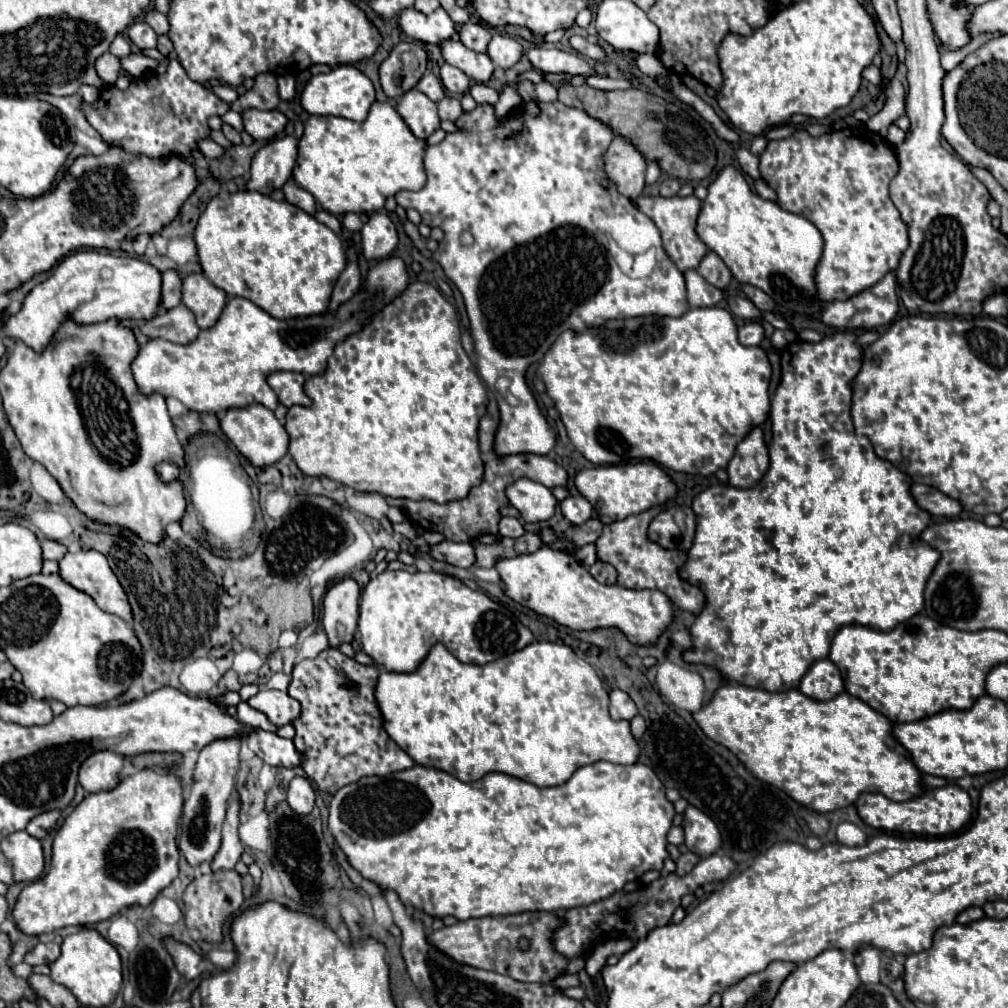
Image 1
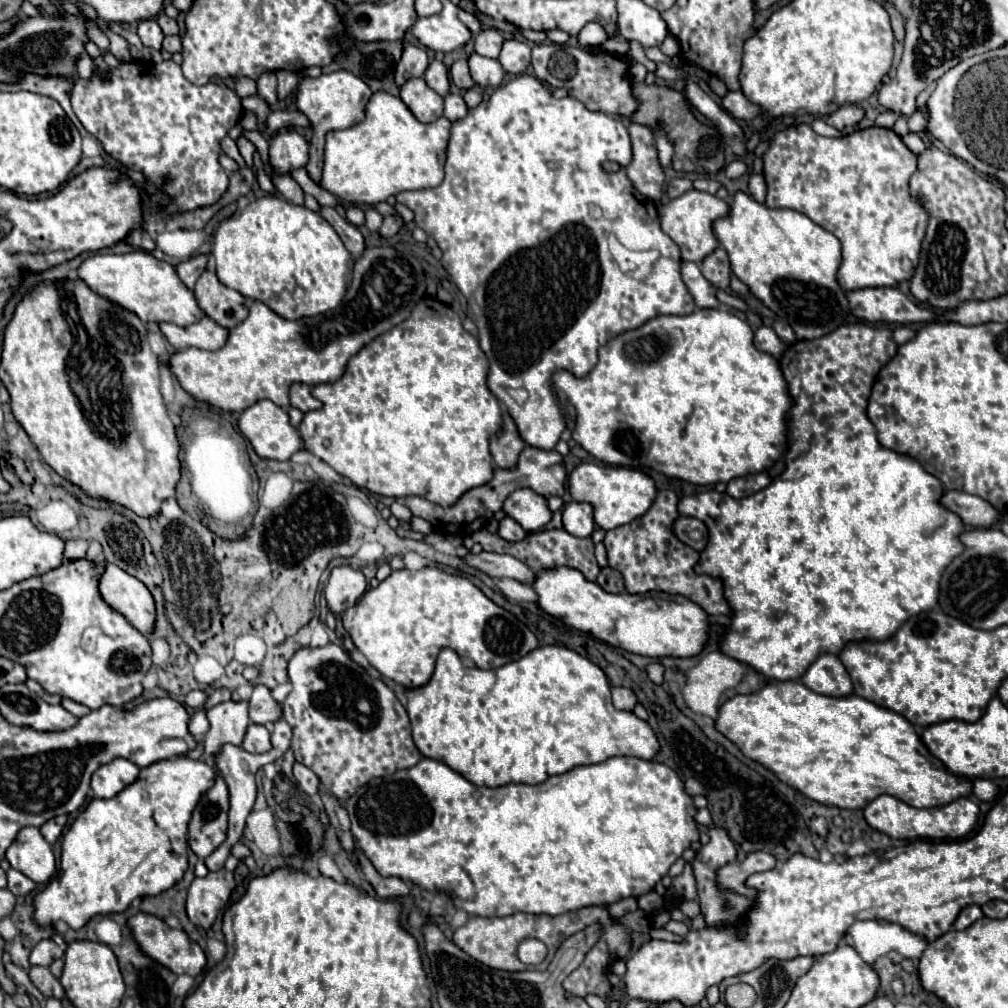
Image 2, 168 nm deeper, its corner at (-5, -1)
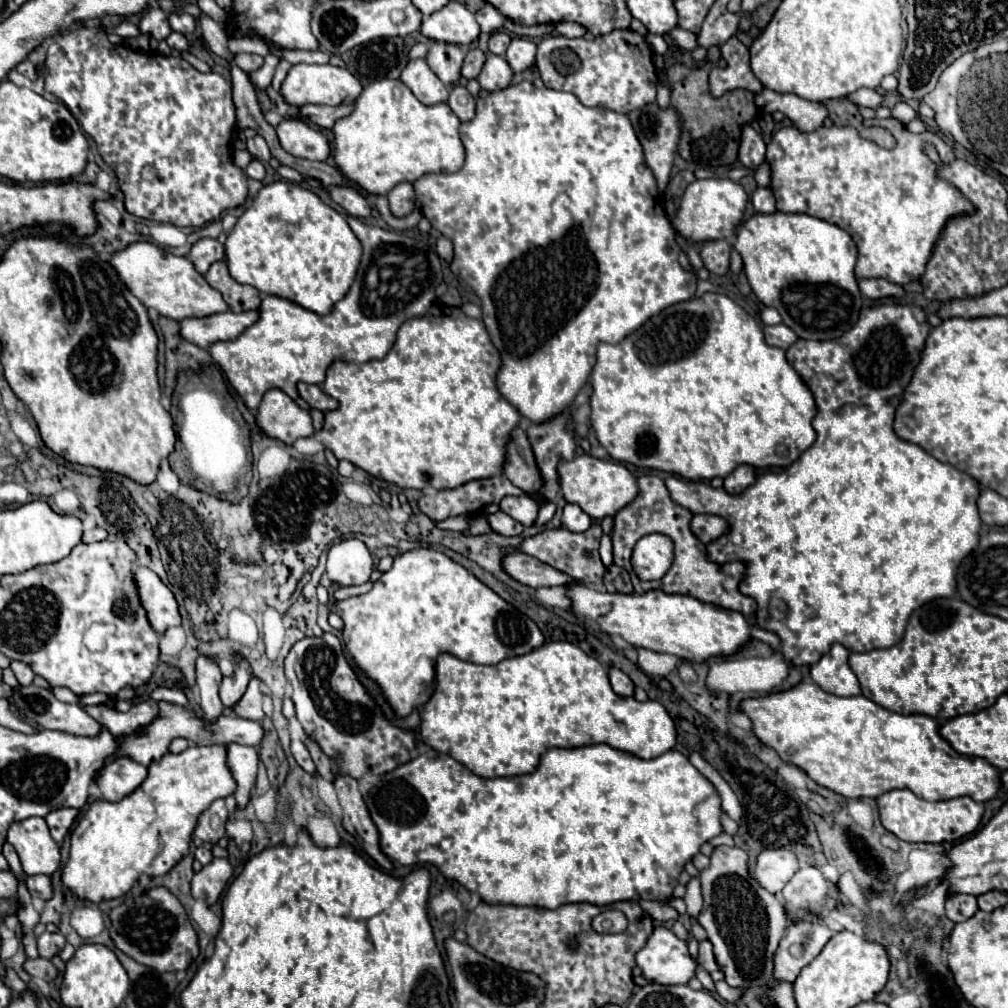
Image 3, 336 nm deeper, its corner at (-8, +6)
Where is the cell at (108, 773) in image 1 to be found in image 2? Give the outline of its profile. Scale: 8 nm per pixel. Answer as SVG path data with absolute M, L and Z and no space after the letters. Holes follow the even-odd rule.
M116 758L110 764L100 766L92 774L92 790L96 798L112 798L126 786L130 786L140 774L140 768L126 758Z

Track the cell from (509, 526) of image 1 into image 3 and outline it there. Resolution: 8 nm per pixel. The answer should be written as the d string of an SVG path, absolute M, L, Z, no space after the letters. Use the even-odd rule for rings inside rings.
M497 511L493 515L489 515L489 525L495 533L499 535L505 535L505 537L515 537L515 535L521 535L523 533L523 525L519 521L515 521L513 517L509 517L507 513L503 511Z

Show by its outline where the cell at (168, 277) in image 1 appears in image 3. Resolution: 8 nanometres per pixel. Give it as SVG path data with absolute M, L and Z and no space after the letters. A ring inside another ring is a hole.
M199 239L193 247L191 247L191 253L189 253L189 261L193 263L193 267L205 275L207 269L211 267L211 263L215 261L221 261L225 257L225 251L223 251L223 245L217 241L217 239Z

